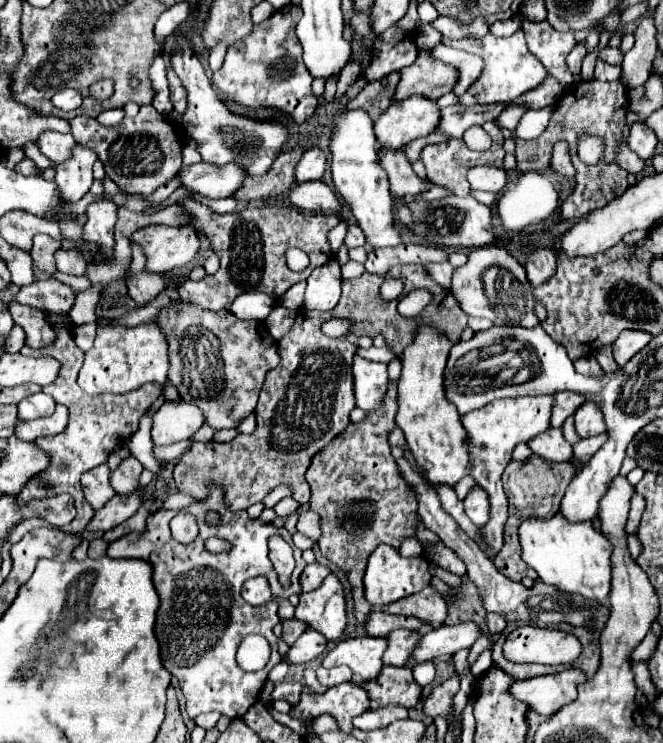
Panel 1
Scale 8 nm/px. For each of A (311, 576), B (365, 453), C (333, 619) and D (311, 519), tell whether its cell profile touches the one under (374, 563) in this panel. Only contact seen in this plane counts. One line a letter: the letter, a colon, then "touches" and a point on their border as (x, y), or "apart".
A: apart
B: touches (366, 566)
C: apart
D: apart

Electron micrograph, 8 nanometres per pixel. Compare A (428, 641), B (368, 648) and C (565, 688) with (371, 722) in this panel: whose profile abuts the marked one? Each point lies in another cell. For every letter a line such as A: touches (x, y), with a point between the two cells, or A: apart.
A: apart
B: apart
C: apart

